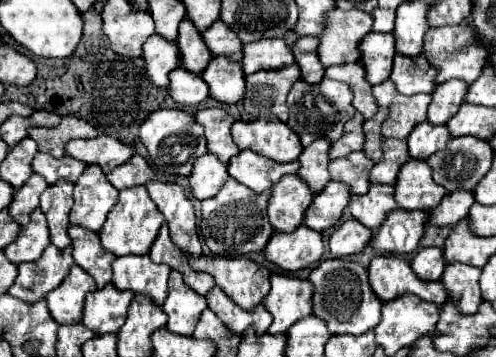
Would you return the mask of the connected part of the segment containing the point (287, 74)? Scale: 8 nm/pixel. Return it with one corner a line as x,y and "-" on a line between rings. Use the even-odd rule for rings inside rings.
289,65
279,71
259,71
247,75
247,89
243,99
243,109
255,119
265,115
275,115
283,123
289,119
289,109
285,105
287,93
295,81
299,81
299,65

